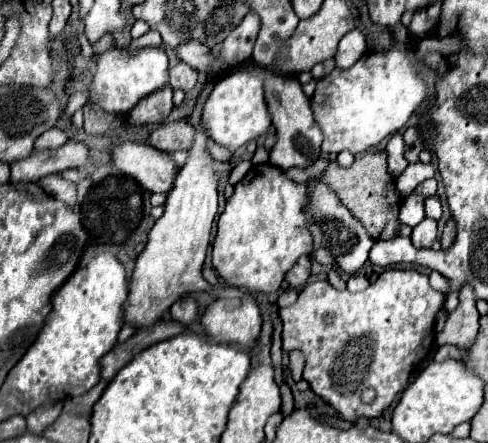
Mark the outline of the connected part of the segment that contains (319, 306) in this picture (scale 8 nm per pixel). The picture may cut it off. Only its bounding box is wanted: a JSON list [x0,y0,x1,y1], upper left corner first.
[280,270,446,420]

